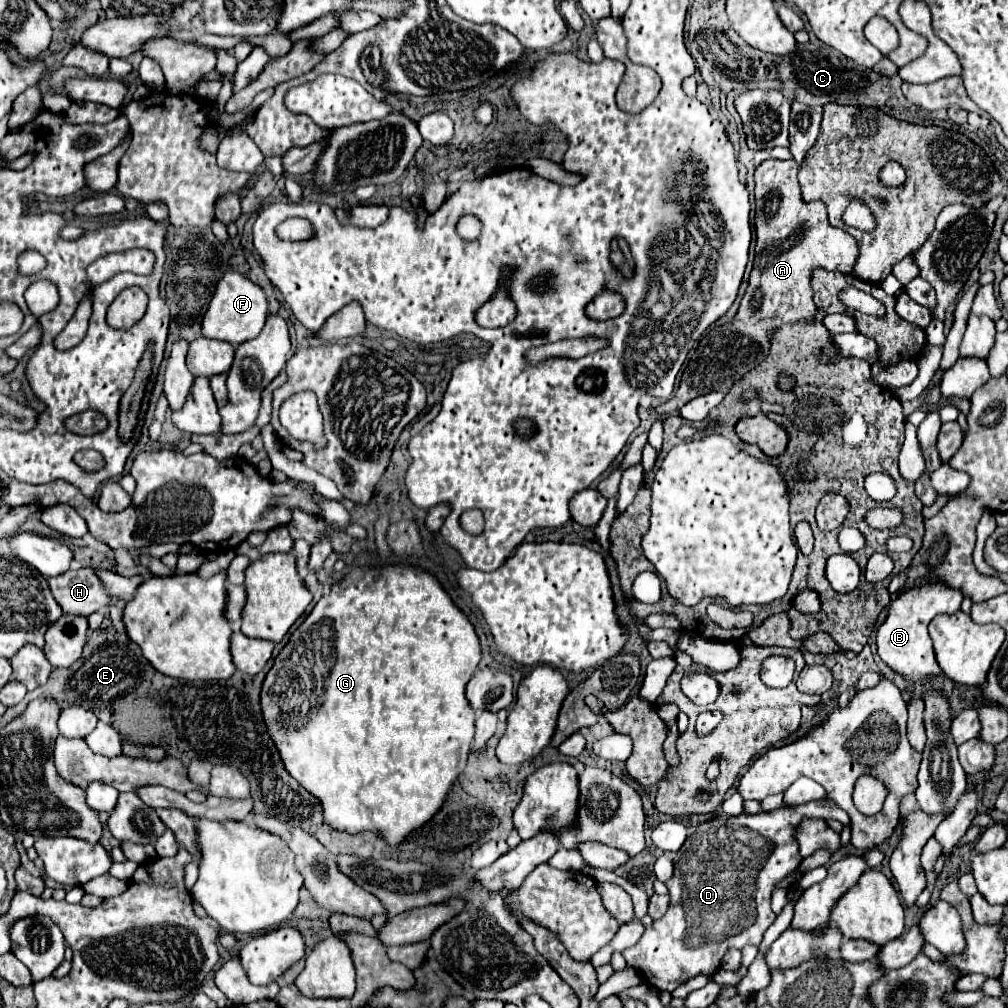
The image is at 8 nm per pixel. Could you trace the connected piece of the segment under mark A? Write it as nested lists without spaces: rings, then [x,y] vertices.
[[[769,158],[755,170],[757,248],[755,248],[753,270],[749,276],[749,286],[745,290],[745,296],[739,304],[735,318],[729,324],[707,330],[705,340],[701,336],[697,348],[693,348],[687,354],[679,388],[673,398],[669,398],[667,402],[657,406],[659,414],[675,414],[681,406],[685,406],[689,400],[693,400],[701,394],[709,394],[715,390],[729,392],[733,382],[741,380],[749,370],[757,368],[765,360],[765,354],[769,354],[769,348],[771,348],[769,332],[773,332],[773,328],[781,328],[781,324],[795,324],[797,321],[813,322],[816,306],[809,278],[811,278],[811,270],[815,266],[825,268],[825,270],[853,274],[853,264],[857,262],[857,240],[851,234],[847,234],[845,230],[833,228],[829,224],[825,204],[821,204],[821,200],[813,200],[813,202],[803,200],[801,188],[797,182],[797,172],[799,172],[799,166],[795,164],[793,158],[789,158],[789,160]]]

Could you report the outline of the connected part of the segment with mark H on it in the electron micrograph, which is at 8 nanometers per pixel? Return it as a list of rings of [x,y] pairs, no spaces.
[[[93,568],[69,570],[61,576],[51,576],[47,580],[63,612],[89,616],[109,604],[109,596],[101,588],[101,582],[97,580]]]

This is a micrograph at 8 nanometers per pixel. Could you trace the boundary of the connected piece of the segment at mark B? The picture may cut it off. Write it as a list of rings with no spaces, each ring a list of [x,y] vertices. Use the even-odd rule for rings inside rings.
[[[927,582],[927,584],[915,584],[897,596],[887,612],[885,622],[877,630],[877,652],[879,658],[893,668],[893,672],[901,674],[911,684],[921,684],[923,688],[929,688],[931,682],[941,674],[941,668],[935,660],[933,642],[927,632],[929,622],[939,614],[951,614],[957,612],[961,606],[963,594],[955,588],[949,588],[939,582]]]

